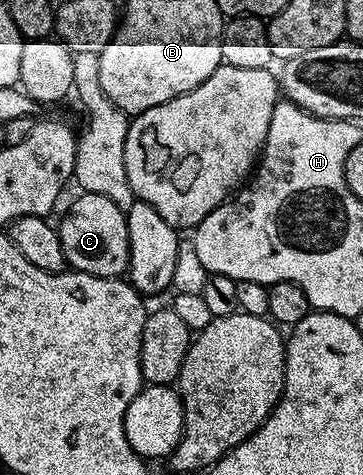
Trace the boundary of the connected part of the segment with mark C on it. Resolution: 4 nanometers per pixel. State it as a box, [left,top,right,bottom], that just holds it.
[57,192,131,278]

